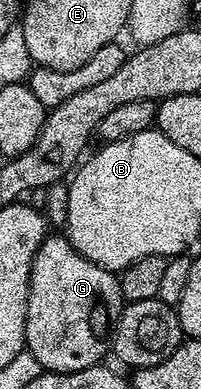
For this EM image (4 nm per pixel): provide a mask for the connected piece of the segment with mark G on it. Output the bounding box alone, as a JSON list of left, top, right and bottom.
[25,235,123,372]

